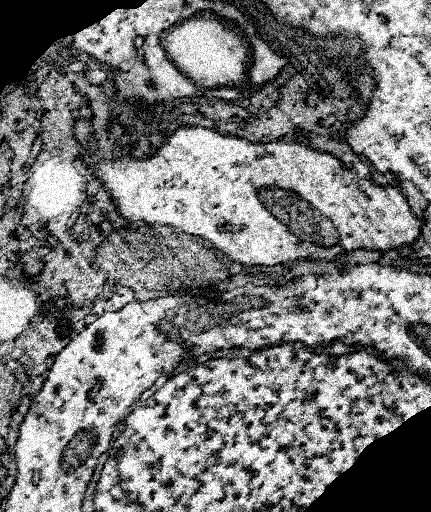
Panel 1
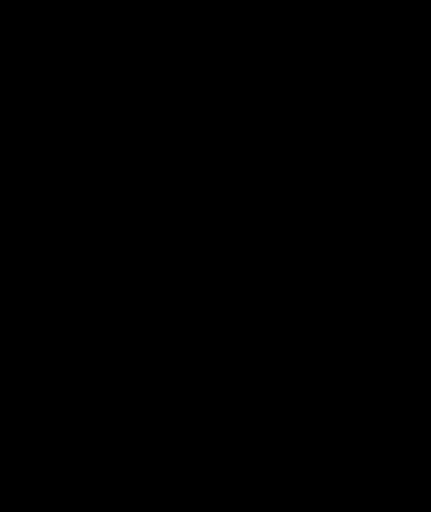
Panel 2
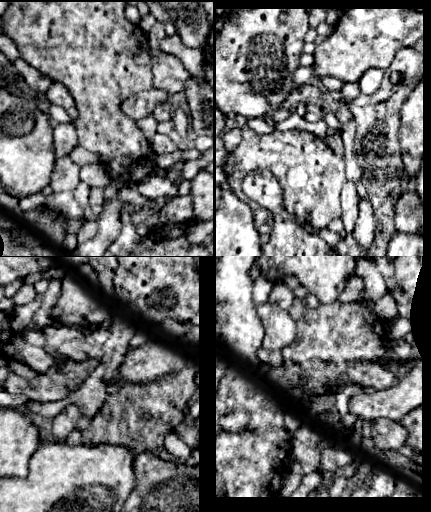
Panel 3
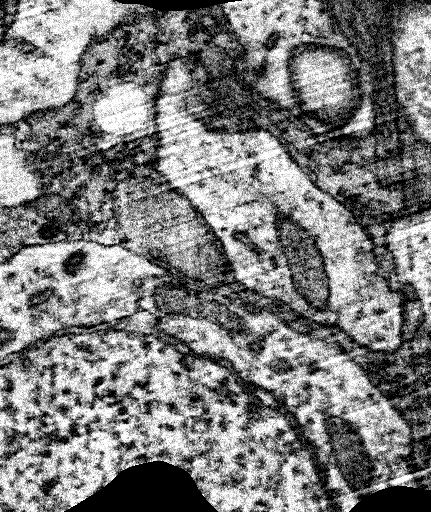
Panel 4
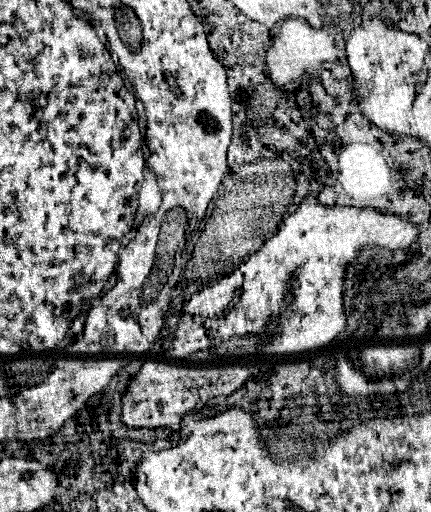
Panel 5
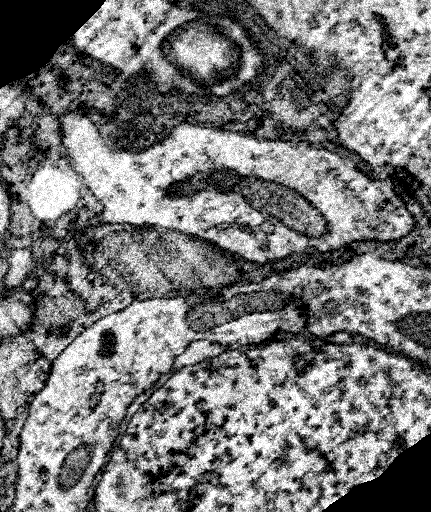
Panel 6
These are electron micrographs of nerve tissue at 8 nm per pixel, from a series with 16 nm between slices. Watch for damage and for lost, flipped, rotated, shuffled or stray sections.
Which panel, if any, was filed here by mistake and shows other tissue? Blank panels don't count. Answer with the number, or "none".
3

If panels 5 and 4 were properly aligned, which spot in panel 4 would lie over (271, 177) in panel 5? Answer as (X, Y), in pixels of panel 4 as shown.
(132, 200)

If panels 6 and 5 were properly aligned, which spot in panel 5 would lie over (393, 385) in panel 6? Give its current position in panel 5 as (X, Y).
(8, 343)

